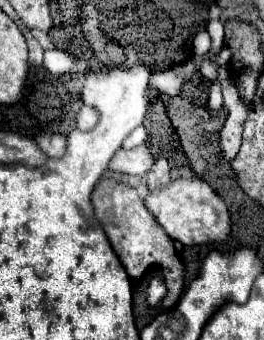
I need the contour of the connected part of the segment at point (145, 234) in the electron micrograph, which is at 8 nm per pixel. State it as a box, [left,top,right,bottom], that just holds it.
[91,179,183,309]

